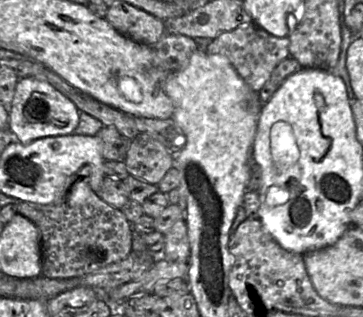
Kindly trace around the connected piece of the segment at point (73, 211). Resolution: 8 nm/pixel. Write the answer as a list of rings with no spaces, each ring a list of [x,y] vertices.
[[[75,181],[59,204],[19,201],[17,212],[38,228],[42,276],[68,279],[89,274],[125,259],[132,251],[133,229],[119,209],[100,198],[85,181]]]

